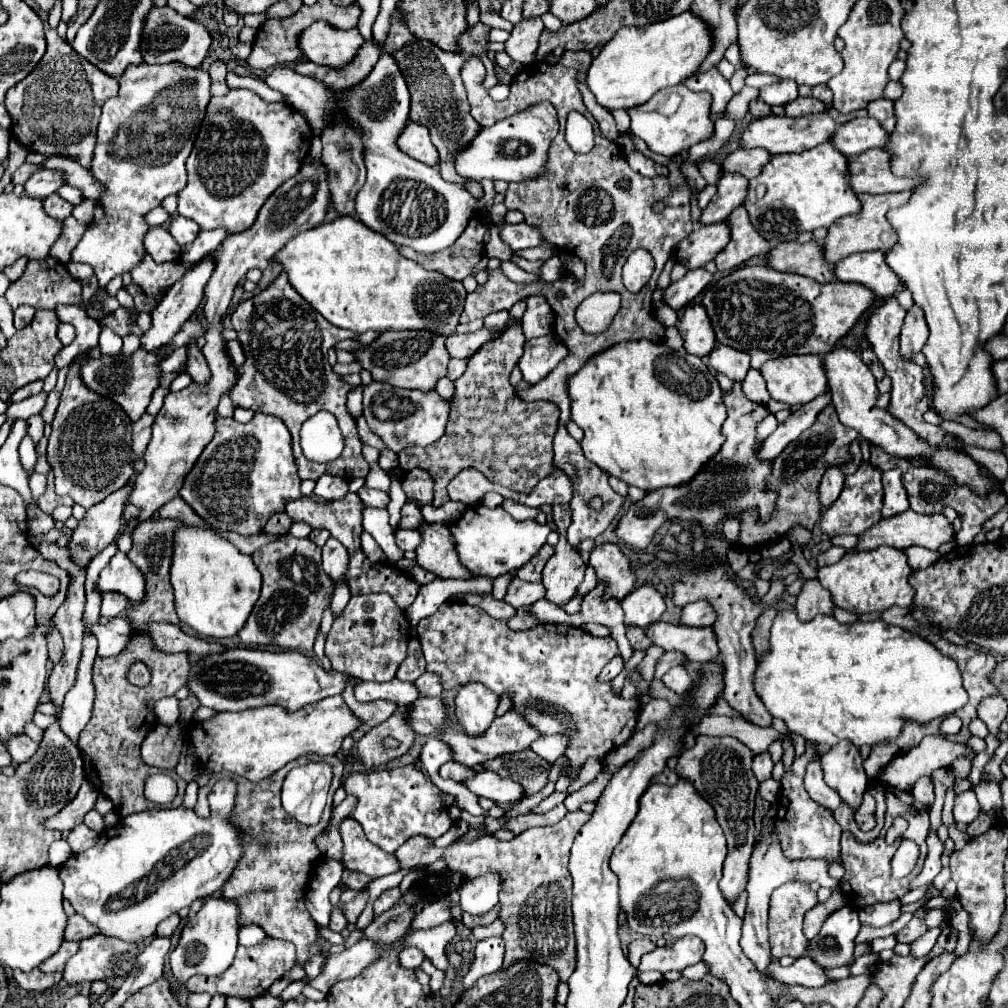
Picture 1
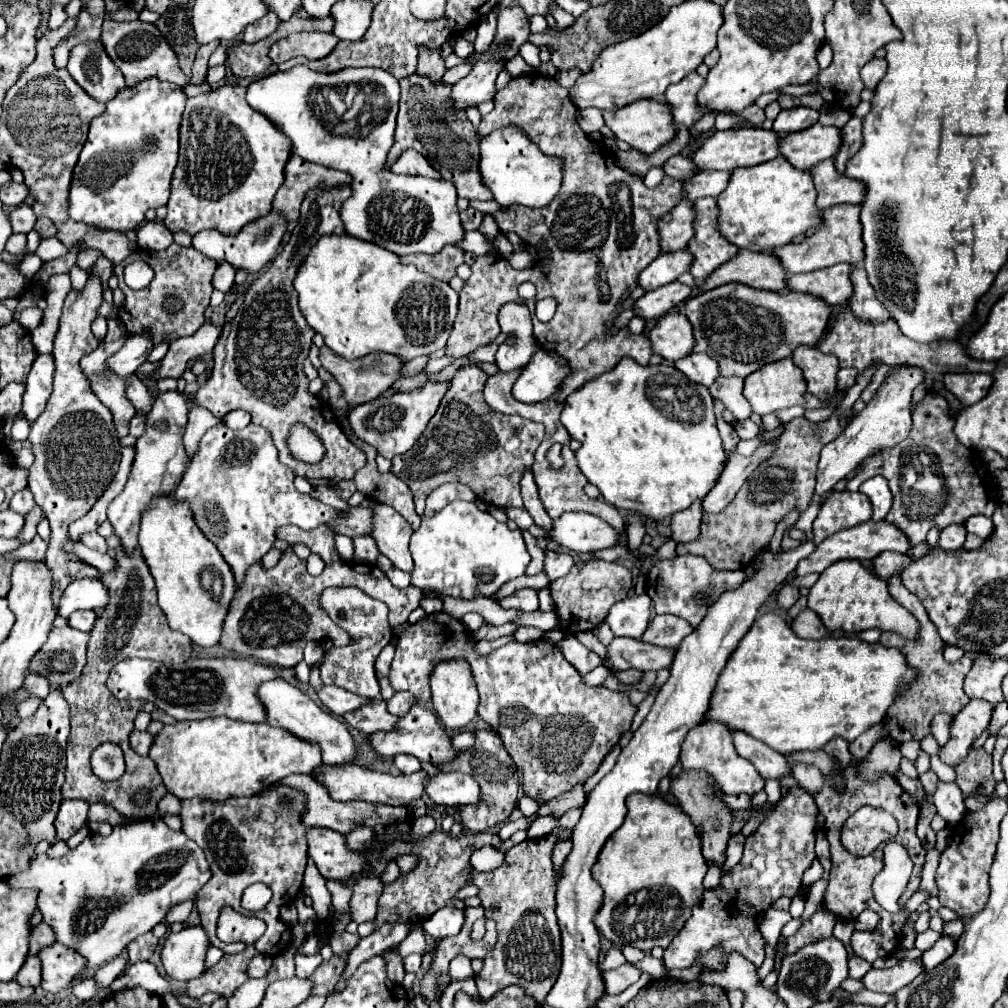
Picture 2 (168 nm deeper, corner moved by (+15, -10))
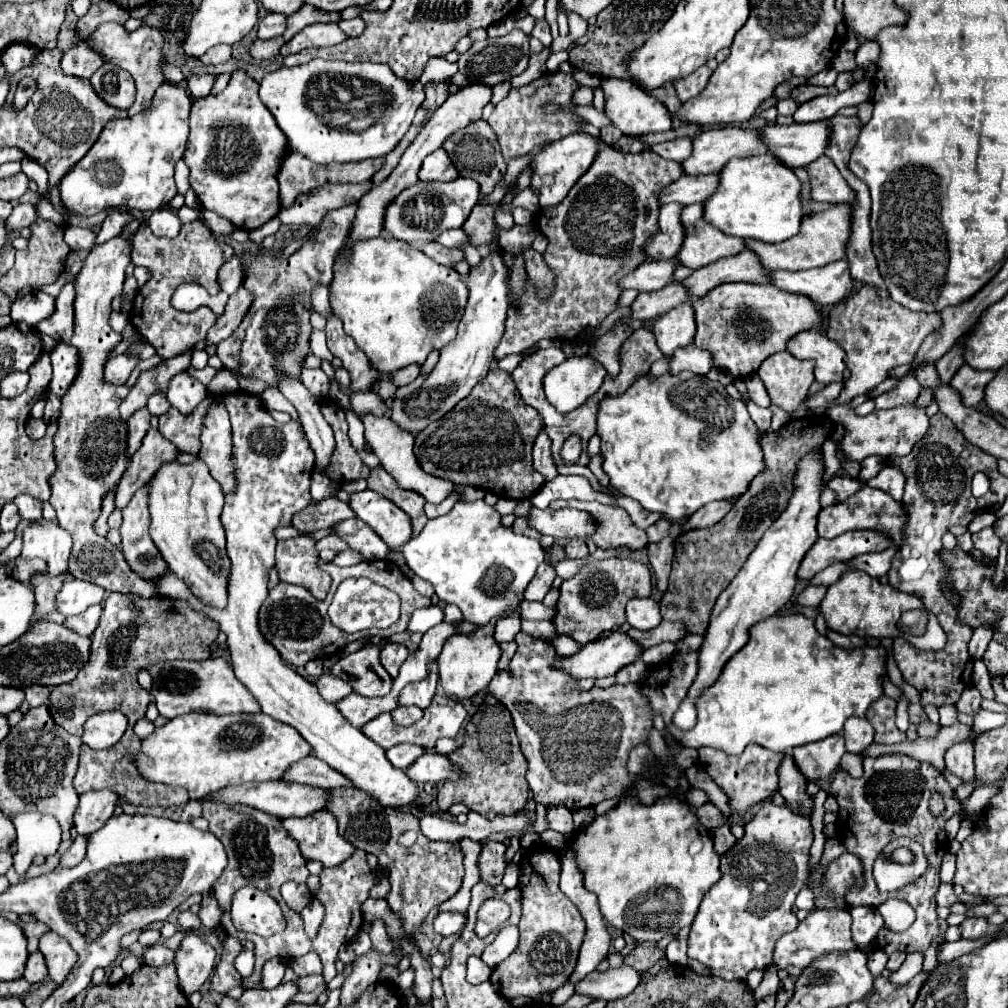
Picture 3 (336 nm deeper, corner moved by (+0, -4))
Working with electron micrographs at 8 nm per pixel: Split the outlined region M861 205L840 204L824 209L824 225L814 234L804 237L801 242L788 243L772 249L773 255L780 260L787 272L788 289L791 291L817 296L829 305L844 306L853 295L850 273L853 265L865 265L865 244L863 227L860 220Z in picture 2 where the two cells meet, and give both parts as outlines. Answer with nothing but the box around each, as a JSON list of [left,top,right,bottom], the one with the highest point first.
[[772,204,865,275],[788,262,853,307]]

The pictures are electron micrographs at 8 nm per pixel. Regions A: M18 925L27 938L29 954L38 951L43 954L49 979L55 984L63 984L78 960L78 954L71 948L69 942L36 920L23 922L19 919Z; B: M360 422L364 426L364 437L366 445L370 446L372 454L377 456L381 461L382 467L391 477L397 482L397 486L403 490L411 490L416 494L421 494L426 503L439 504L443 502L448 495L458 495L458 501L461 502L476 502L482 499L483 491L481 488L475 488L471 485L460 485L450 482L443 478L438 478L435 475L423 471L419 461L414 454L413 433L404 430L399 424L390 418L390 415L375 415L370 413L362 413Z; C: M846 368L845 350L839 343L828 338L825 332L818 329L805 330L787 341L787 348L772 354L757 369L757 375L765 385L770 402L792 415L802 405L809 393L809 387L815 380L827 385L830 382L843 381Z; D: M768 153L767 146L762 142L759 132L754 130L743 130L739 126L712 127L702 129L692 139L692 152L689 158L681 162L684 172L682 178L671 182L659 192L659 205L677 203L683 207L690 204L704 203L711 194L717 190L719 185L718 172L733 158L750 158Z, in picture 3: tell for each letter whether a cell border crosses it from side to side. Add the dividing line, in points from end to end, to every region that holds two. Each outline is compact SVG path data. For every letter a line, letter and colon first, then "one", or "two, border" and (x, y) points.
A: two, border (50, 931), (47, 931), (38, 939), (38, 950)
B: one
C: two, border (786, 348), (795, 357), (810, 358), (814, 362), (813, 375), (816, 379)
D: two, border (717, 174), (700, 174), (684, 175)

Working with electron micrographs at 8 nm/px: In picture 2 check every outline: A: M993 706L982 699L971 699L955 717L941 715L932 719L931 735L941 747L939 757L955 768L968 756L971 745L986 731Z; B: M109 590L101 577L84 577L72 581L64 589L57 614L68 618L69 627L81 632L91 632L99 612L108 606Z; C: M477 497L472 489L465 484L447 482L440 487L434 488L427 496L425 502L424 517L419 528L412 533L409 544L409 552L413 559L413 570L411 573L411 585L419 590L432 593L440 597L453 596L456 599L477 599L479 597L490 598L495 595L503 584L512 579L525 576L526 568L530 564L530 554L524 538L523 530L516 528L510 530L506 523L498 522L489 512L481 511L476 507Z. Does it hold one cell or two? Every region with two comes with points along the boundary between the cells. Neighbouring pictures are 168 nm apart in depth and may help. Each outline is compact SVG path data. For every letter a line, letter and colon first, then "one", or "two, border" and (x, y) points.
A: two, border (953, 717), (950, 725), (949, 740), (940, 746)
B: two, border (98, 612), (86, 608), (74, 611), (67, 617)
C: two, border (473, 502), (455, 500), (442, 507), (434, 515), (424, 517)

